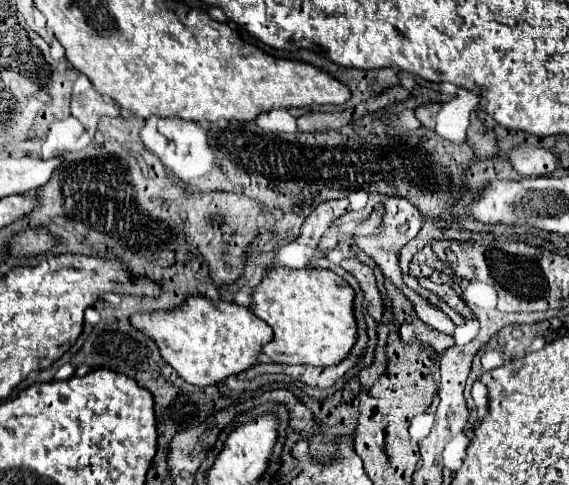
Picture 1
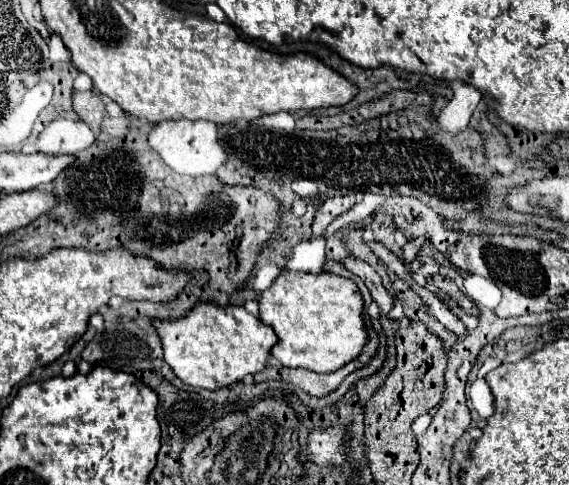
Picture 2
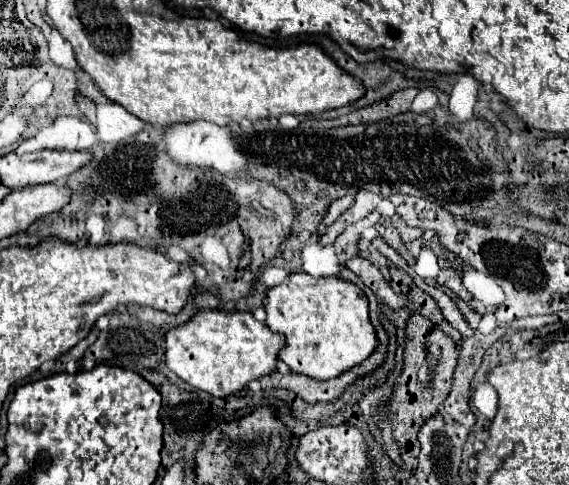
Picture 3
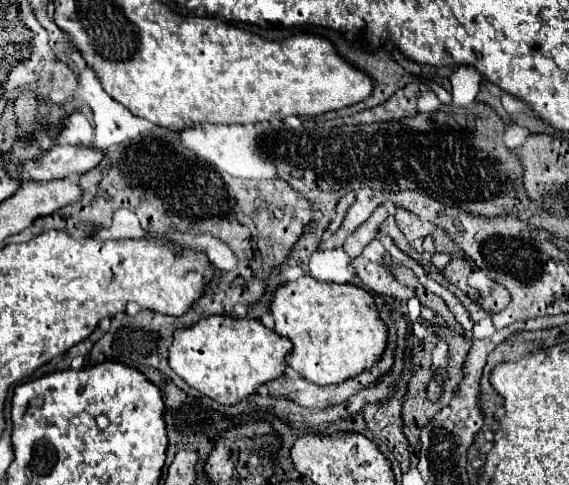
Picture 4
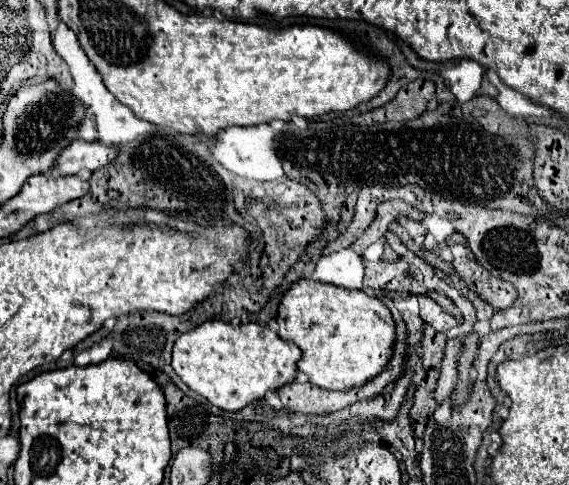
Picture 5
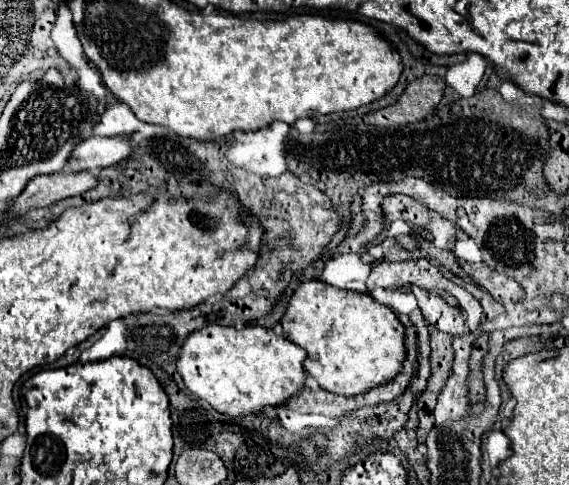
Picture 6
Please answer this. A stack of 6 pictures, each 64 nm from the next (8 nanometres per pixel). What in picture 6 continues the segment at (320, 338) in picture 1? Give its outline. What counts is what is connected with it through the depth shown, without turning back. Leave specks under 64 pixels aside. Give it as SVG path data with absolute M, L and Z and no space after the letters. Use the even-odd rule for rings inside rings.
M306 280L294 290L280 324L284 328L282 336L302 346L308 352L304 360L304 370L328 392L342 394L342 396L356 396L378 386L380 382L394 378L402 368L404 326L398 322L396 314L388 306L380 304L370 294L344 292L320 280Z

